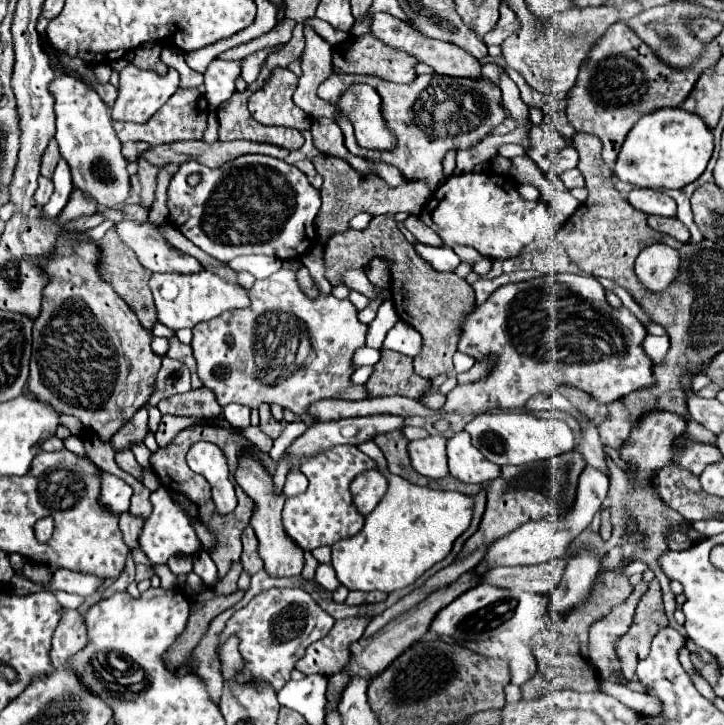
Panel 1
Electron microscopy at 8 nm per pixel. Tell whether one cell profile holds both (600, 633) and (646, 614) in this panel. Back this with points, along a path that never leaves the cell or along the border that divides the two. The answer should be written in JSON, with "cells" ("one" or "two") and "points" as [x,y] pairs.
{"cells":"two","points":[[628,680],[622,673],[616,647],[619,638],[631,629],[637,606],[640,599],[647,593],[648,584]]}

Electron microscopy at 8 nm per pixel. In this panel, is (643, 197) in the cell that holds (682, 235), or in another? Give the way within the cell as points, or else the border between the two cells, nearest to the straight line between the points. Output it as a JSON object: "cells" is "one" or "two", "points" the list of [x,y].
{"cells":"two","points":[[648,215],[664,216],[667,218],[676,217]]}

